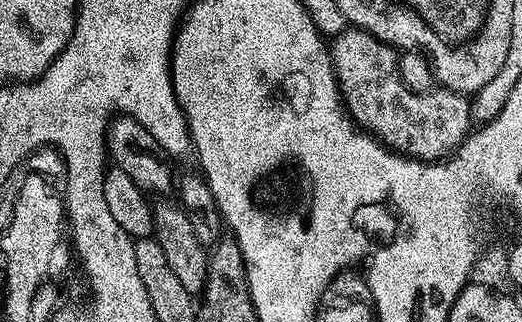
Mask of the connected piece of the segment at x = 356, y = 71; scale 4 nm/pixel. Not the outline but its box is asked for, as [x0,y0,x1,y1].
[329,27,473,161]

